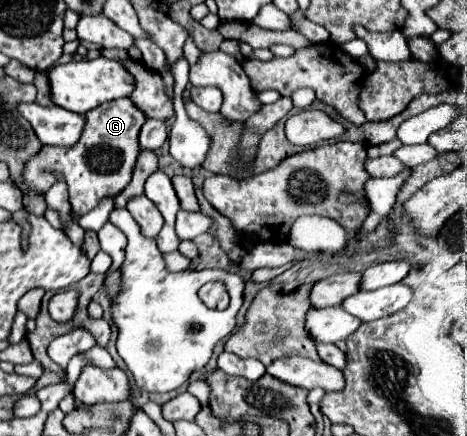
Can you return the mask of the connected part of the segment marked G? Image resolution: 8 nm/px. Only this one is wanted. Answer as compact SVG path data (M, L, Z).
M116 99L112 103L104 103L86 113L86 127L80 141L74 147L42 147L42 151L32 157L24 169L24 179L30 189L46 193L54 183L54 171L62 171L70 191L70 205L74 213L84 215L92 211L98 201L106 195L118 195L124 191L128 181L132 179L132 169L136 157L140 153L138 133L144 125L146 115L134 105L132 99Z

